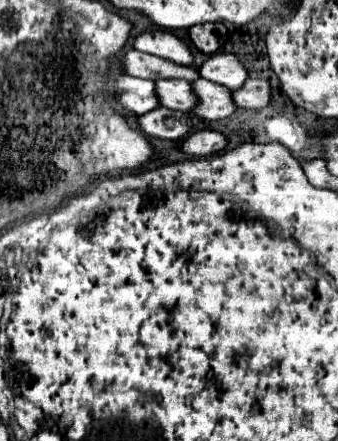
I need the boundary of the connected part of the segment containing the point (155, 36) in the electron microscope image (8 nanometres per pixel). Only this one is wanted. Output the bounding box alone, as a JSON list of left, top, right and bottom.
[132,29,192,65]

